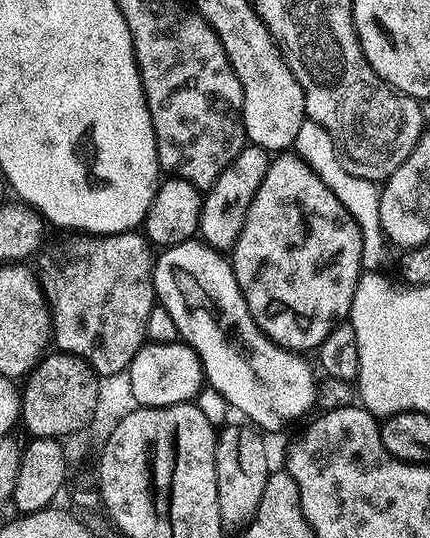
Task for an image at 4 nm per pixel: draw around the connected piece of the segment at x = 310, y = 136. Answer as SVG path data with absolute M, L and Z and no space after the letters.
M306 121L302 125L302 129L298 129L294 151L306 161L306 165L310 165L310 169L314 169L314 173L318 173L318 177L322 177L322 181L326 181L330 193L334 193L334 197L338 197L338 201L342 201L342 205L350 213L350 217L354 217L354 221L362 233L363 270L379 272L384 267L382 266L384 254L390 251L380 220L380 187L371 179L354 177L354 173L350 173L344 168L340 160L340 152L337 151L330 133L326 133L326 129L322 129L322 125Z

